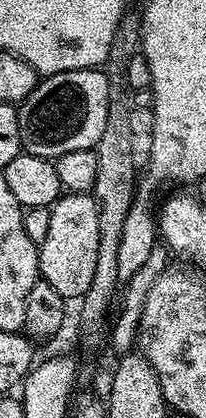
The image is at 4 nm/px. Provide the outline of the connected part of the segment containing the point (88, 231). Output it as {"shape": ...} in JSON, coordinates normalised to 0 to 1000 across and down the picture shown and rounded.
{"shape":[[[325,462],[243,493],[252,526],[233,543],[233,565],[184,598],[184,651],[199,670],[252,677],[267,696],[325,715],[388,715],[447,687],[447,658],[466,658],[466,608],[485,603],[485,514],[476,488],[437,462]]]}

